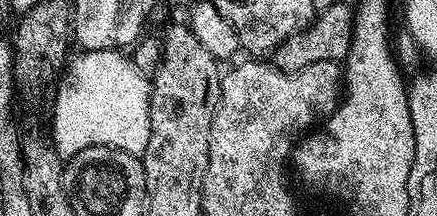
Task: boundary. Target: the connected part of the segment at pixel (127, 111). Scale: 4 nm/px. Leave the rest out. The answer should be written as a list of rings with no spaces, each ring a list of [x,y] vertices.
[[[120,50],[81,51],[78,59],[68,64],[69,87],[62,86],[56,92],[57,104],[53,107],[53,127],[51,138],[62,160],[68,161],[83,149],[92,147],[114,147],[138,157],[144,155],[147,141],[151,137],[151,117],[149,116],[150,80],[146,72],[137,68],[132,58]]]

